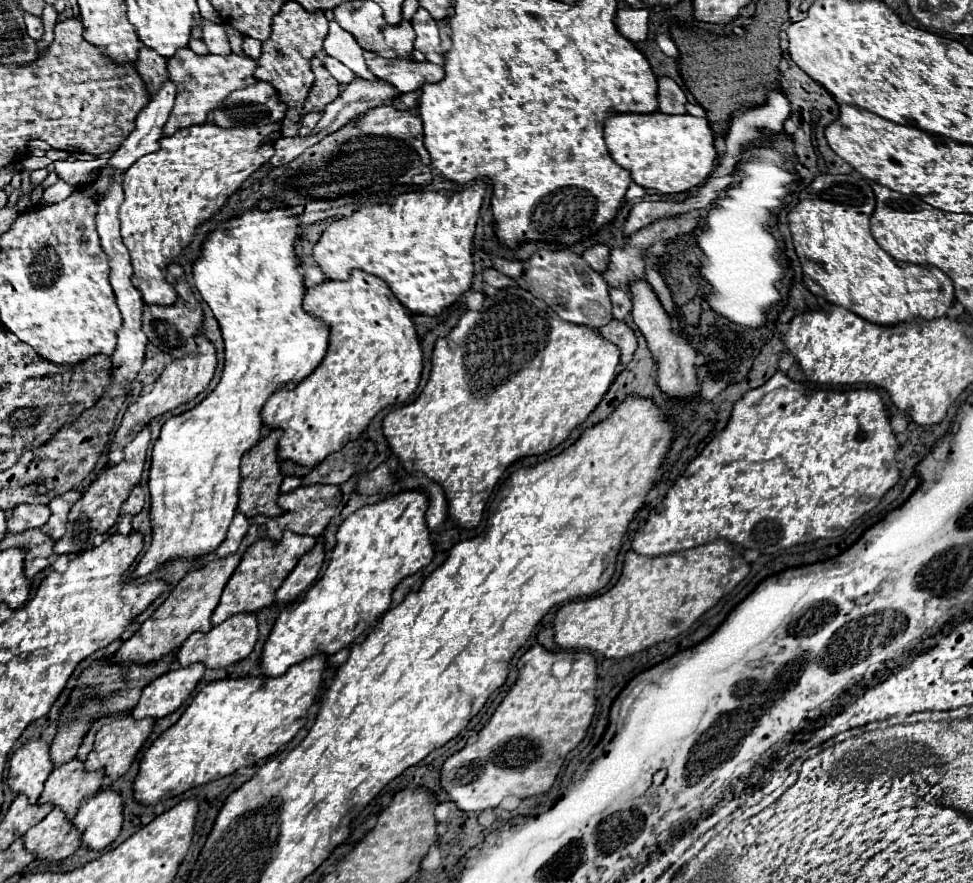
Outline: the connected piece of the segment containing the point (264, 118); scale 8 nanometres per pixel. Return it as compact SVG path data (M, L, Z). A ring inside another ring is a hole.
M256 82L248 88L234 90L222 106L212 110L212 122L220 128L264 126L280 122L284 114L286 106L278 100L276 90L268 82Z

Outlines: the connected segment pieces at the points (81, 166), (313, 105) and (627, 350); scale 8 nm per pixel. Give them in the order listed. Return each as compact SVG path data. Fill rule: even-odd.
M96 158L92 162L82 162L82 160L58 160L54 162L56 174L60 180L68 182L70 186L80 186L86 176L92 174L92 170L96 170L102 164L102 158Z
M314 58L312 60L312 70L316 76L316 82L310 90L310 96L306 100L304 112L312 112L312 110L324 110L326 104L330 104L334 98L338 98L340 94L340 84L332 78L332 74L324 68L322 60Z
M612 320L604 328L600 328L598 332L602 334L602 338L606 338L608 342L618 346L618 350L620 350L620 366L626 368L628 362L634 356L634 350L636 350L636 336L634 336L634 332L624 322L618 322L618 320Z

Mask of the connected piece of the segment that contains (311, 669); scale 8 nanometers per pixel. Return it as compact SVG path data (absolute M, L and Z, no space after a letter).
M326 656L308 658L292 668L280 678L240 678L240 680L218 680L206 684L192 704L186 708L182 718L168 728L154 744L144 752L140 760L138 776L134 778L134 800L138 804L152 806L160 800L174 798L190 788L208 784L212 780L234 774L238 768L258 764L266 758L272 758L284 744L288 744L308 722L308 708L316 700L322 672L326 666Z

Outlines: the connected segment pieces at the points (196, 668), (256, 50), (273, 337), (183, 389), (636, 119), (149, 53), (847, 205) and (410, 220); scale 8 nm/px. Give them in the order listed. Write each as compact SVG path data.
M192 664L188 668L176 668L162 674L142 690L142 696L134 710L130 712L130 716L132 718L150 716L158 720L172 714L194 692L196 684L204 676L204 670L206 668L202 664Z
M245 37L243 42L243 51L256 60L261 55L262 43L256 39Z
M274 206L270 212L254 208L228 220L224 228L208 234L204 242L202 258L194 264L194 284L220 324L226 346L224 372L214 392L196 408L170 418L154 442L148 478L152 546L138 562L132 578L148 576L174 558L198 560L216 552L236 514L240 460L260 440L260 412L266 400L278 388L294 388L298 380L302 382L310 376L328 350L328 326L302 310L304 282L298 274L298 256L294 252L296 236L298 216L294 216L294 208Z
M196 336L196 344L198 344L198 354L192 354L184 360L172 360L166 370L160 374L160 378L152 384L152 390L148 394L142 394L138 396L138 400L126 410L116 434L114 434L114 440L110 444L110 452L108 452L108 466L116 466L122 462L124 458L124 446L128 442L132 442L136 438L136 434L148 426L156 416L162 416L174 408L178 408L180 404L186 404L190 400L194 400L198 394L202 394L210 380L214 378L214 370L216 370L216 352L214 352L214 346L204 338L204 336Z
M662 112L616 114L608 116L604 124L606 146L614 162L628 170L638 186L654 190L660 196L688 192L704 184L708 174L714 170L714 132L710 130L706 118L696 118L690 114L666 116Z
M146 46L140 50L136 70L138 70L142 82L146 84L146 90L150 96L154 96L154 92L158 90L158 86L162 86L162 82L168 82L166 58L162 58L160 54L154 54L154 50L150 50Z
M822 174L812 180L810 186L798 194L798 204L788 212L788 226L792 232L794 250L802 264L804 284L816 296L824 296L828 302L848 308L874 324L910 322L914 318L934 320L946 316L948 306L954 302L952 280L936 266L920 266L894 260L886 254L870 234L870 216L874 212L874 192L870 184L854 174Z
M476 182L460 192L406 192L392 204L366 206L348 218L334 220L322 232L312 256L326 280L346 280L352 270L362 270L382 278L410 314L440 316L472 286L472 238L486 184Z

